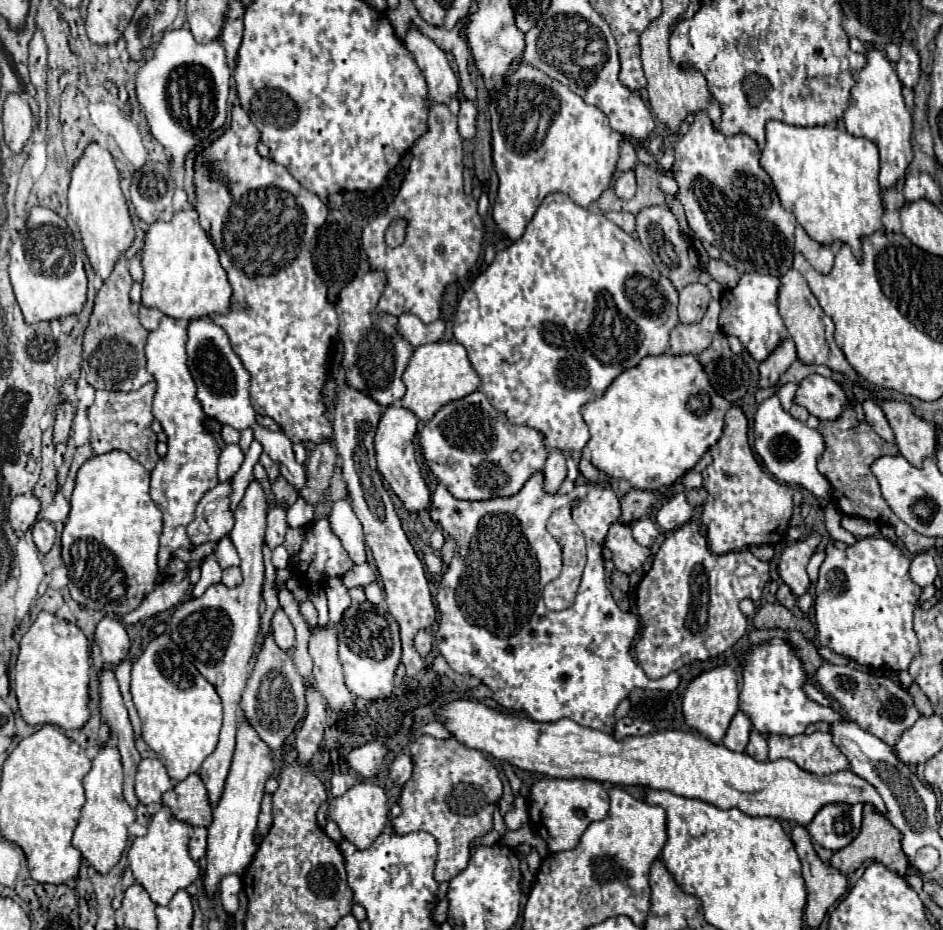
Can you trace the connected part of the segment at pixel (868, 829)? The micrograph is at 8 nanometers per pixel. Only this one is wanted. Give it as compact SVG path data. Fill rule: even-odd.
M867 806L863 810L863 826L861 826L859 836L851 842L851 846L845 846L843 850L835 852L831 856L831 860L829 860L829 866L843 872L843 874L853 874L867 860L875 860L877 864L883 864L885 868L897 872L899 876L905 876L905 872L909 868L907 856L901 850L901 834L899 834L899 830L895 830L895 826L887 818L883 818L881 814L875 814L875 810L871 810L871 806Z

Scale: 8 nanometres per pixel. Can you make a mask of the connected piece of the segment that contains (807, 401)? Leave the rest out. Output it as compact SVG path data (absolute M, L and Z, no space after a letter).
M809 374L807 378L803 378L793 398L795 404L805 406L819 420L837 418L845 400L845 392L835 380L819 374Z

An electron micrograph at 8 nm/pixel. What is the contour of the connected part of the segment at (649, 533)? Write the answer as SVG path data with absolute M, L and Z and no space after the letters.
M641 518L639 522L633 522L631 530L633 530L633 538L641 546L653 546L653 540L659 536L659 530L651 518Z

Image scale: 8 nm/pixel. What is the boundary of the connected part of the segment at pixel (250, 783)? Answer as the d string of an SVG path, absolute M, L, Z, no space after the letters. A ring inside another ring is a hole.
M241 720L239 728L237 728L237 748L235 748L235 756L231 762L231 770L225 782L225 790L217 802L217 806L213 808L213 822L207 828L209 836L207 836L207 868L205 868L205 894L207 898L213 898L217 888L219 888L219 880L223 876L229 874L237 874L241 876L247 866L251 864L253 856L255 856L255 842L253 842L253 834L257 830L257 816L259 816L259 808L261 808L261 798L265 794L265 782L273 772L273 758L271 758L271 750L267 748L267 744L263 740L257 738L255 730L251 730L249 722Z

